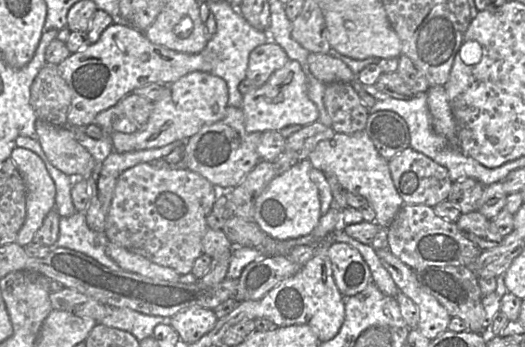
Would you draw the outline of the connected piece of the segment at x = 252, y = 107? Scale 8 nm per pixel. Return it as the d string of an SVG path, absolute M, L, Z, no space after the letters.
M290 60L284 67L275 71L260 87L242 96L241 109L244 114L246 132L280 131L290 125L306 126L319 118L316 105L307 93L307 79L300 64Z

